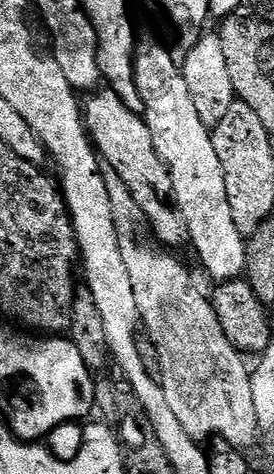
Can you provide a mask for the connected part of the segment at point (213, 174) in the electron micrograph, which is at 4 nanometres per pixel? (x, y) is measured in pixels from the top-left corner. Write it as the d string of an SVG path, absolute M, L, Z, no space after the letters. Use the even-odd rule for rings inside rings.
M142 52L134 66L134 79L140 92L148 132L152 132L152 144L156 144L160 160L170 168L174 200L178 203L178 211L184 216L184 220L188 220L189 245L194 246L203 268L214 277L215 283L231 282L234 278L243 277L246 238L236 228L236 224L232 224L232 207L228 205L228 192L224 192L224 168L220 168L216 148L210 139L212 130L204 124L204 120L200 120L192 104L192 96L188 96L188 83L185 82L181 69L165 53L153 58Z

